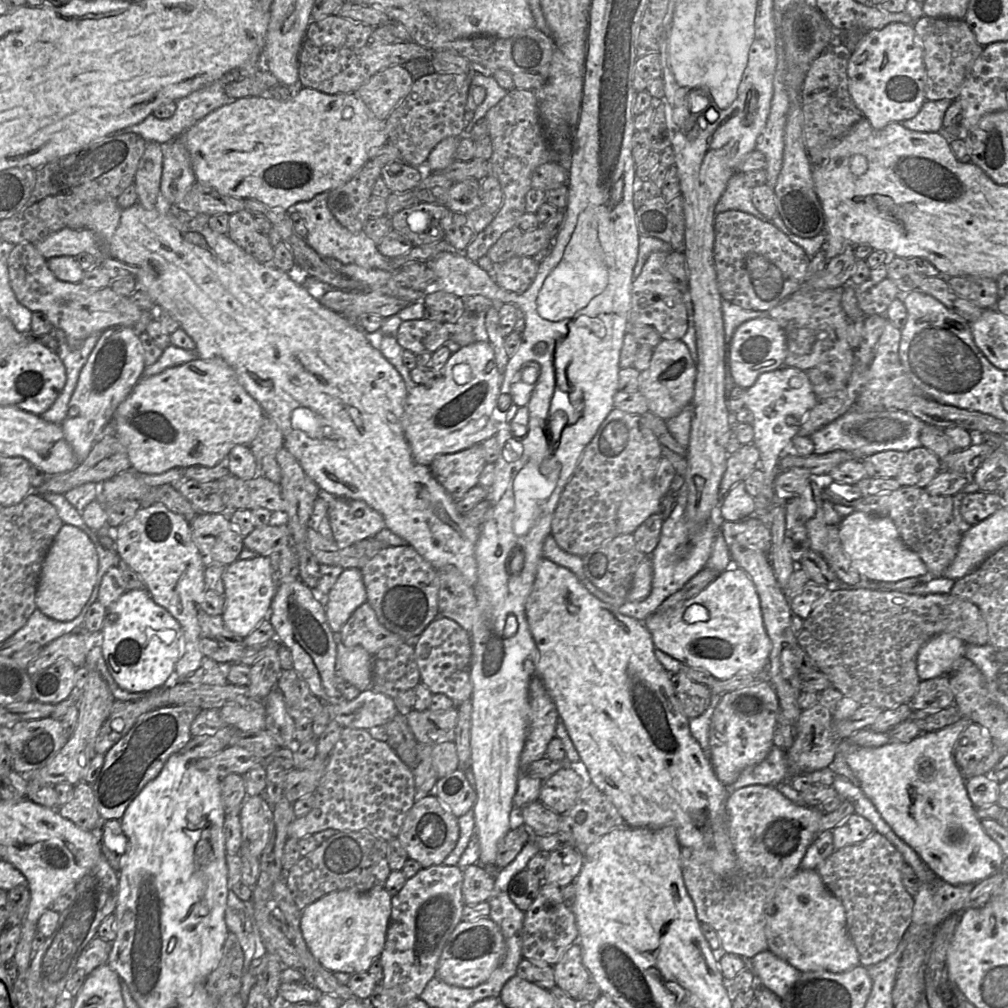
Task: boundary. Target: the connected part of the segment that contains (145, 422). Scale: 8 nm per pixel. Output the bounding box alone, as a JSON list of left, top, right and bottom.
[113,357,264,474]

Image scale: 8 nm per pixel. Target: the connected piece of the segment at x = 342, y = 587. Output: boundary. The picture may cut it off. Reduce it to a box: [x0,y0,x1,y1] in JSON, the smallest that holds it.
[325,568,367,634]

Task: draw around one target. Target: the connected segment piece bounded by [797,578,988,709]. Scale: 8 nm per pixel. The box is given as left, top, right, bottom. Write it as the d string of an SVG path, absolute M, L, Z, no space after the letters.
M840 579L829 582L828 591L804 620L797 642L831 681L832 686L860 705L892 709L908 703L918 690L917 655L934 636L950 634L970 645L988 644L987 624L980 609L972 602L949 594L916 595L891 590L859 588L839 589Z

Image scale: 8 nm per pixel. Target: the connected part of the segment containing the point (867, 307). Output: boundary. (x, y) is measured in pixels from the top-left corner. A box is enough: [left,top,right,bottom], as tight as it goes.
[855,278,899,317]

